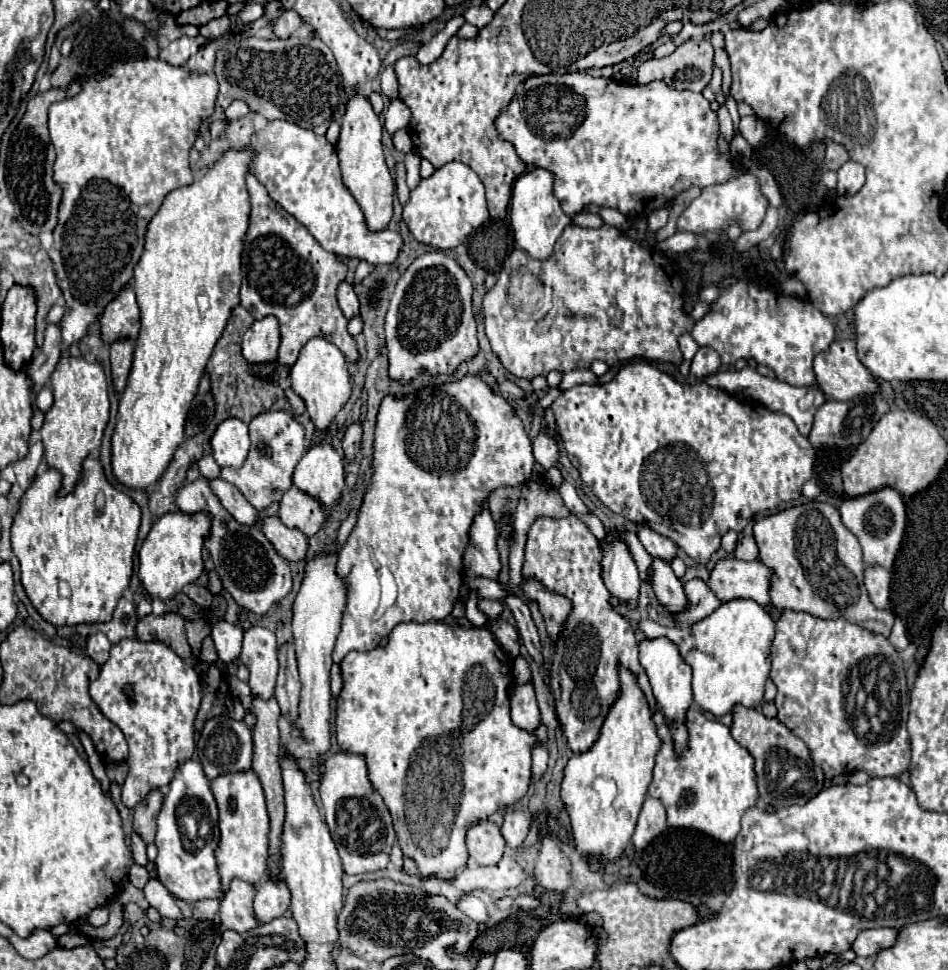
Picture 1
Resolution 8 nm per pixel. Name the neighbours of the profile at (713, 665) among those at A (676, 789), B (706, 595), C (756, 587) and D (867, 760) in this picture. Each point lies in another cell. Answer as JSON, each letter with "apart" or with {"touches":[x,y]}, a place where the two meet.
{"A":{"touches":[698,708]},"B":{"touches":[701,619]},"C":{"touches":[747,598]},"D":{"touches":[771,647]}}

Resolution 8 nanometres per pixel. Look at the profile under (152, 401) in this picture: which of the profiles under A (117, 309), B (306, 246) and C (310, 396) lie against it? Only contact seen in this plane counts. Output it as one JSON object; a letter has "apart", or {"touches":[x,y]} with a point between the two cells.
{"A":{"touches":[139,309]},"B":{"touches":[244,236]},"C":"apart"}

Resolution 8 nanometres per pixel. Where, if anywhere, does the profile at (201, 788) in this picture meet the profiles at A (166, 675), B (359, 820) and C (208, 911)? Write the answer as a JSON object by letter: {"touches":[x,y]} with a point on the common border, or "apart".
{"A":{"touches":[176,770]},"B":"apart","C":{"touches":[205,898]}}

